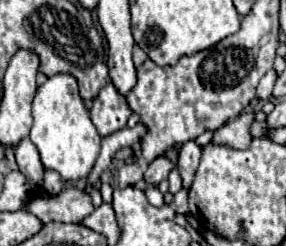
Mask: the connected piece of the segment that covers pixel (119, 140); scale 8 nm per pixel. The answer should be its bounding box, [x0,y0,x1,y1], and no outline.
[84,124,146,194]

